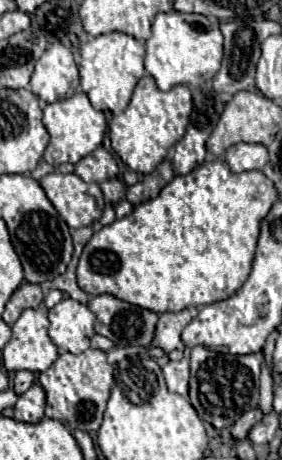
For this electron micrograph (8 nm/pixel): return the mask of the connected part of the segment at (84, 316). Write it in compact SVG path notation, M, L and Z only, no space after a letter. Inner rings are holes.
M63 298L49 310L49 322L49 338L53 344L71 354L85 352L95 336L93 312L71 298Z

